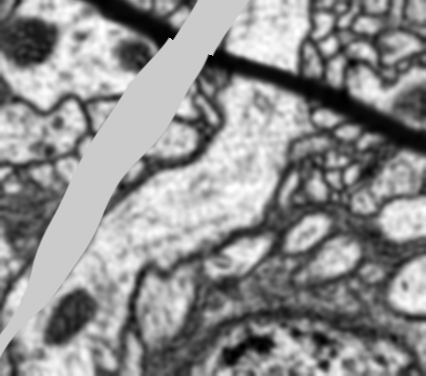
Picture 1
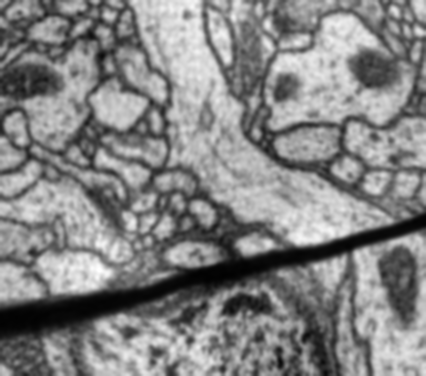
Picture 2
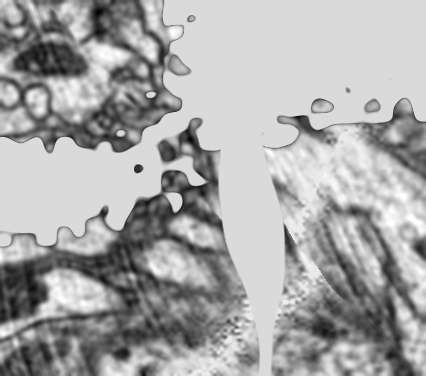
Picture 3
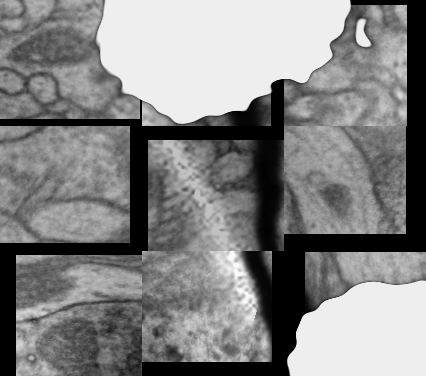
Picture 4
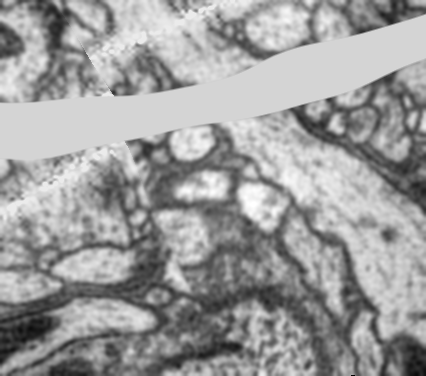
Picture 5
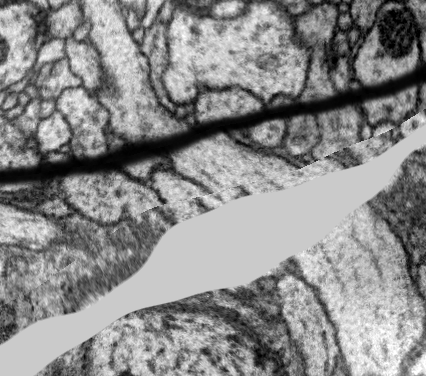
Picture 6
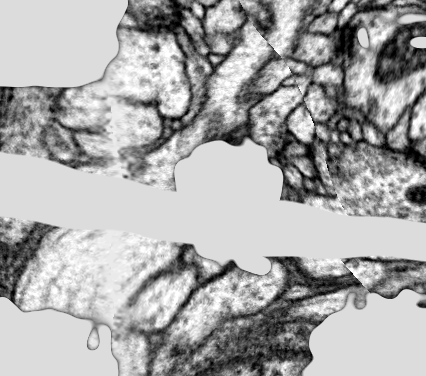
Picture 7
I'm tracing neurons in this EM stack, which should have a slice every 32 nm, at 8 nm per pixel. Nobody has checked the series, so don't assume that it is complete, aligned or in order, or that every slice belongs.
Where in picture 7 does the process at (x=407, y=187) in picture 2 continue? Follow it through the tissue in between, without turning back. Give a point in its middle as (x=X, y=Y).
(x=59, y=142)

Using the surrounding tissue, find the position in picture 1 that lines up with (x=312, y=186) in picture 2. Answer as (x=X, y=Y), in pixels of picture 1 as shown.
(x=164, y=186)

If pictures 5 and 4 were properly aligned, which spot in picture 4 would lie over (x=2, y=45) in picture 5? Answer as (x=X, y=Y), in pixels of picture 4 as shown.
(x=77, y=54)

